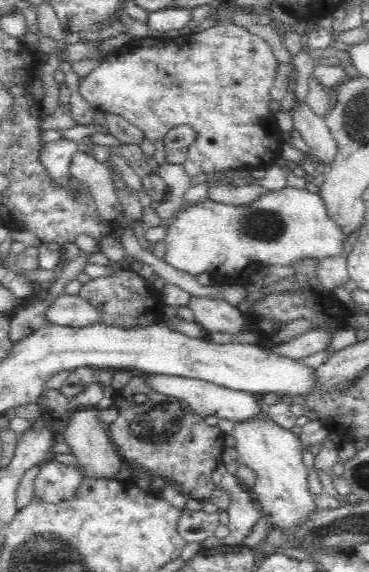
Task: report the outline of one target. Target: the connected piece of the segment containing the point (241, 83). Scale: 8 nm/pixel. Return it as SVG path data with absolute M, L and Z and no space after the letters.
M219 23L202 33L191 33L190 35L177 36L177 37L145 37L140 39L133 39L129 43L115 49L109 53L101 64L95 68L88 76L81 79L79 90L83 98L93 106L97 111L106 114L116 115L117 117L129 122L132 126L139 128L145 137L155 147L154 157L159 165L163 164L166 160L164 153L163 140L165 134L172 130L175 126L185 125L191 126L196 135L196 140L187 150L187 158L182 162L183 172L189 178L195 178L199 174L211 174L211 172L231 172L231 170L247 170L253 172L253 169L267 170L272 164L275 164L278 158L282 158L281 148L285 143L283 139L283 132L280 130L275 112L269 109L269 102L271 102L271 94L269 90L273 88L273 82L277 78L277 68L280 65L273 54L274 46L269 45L263 38L250 34L247 29L235 24Z

